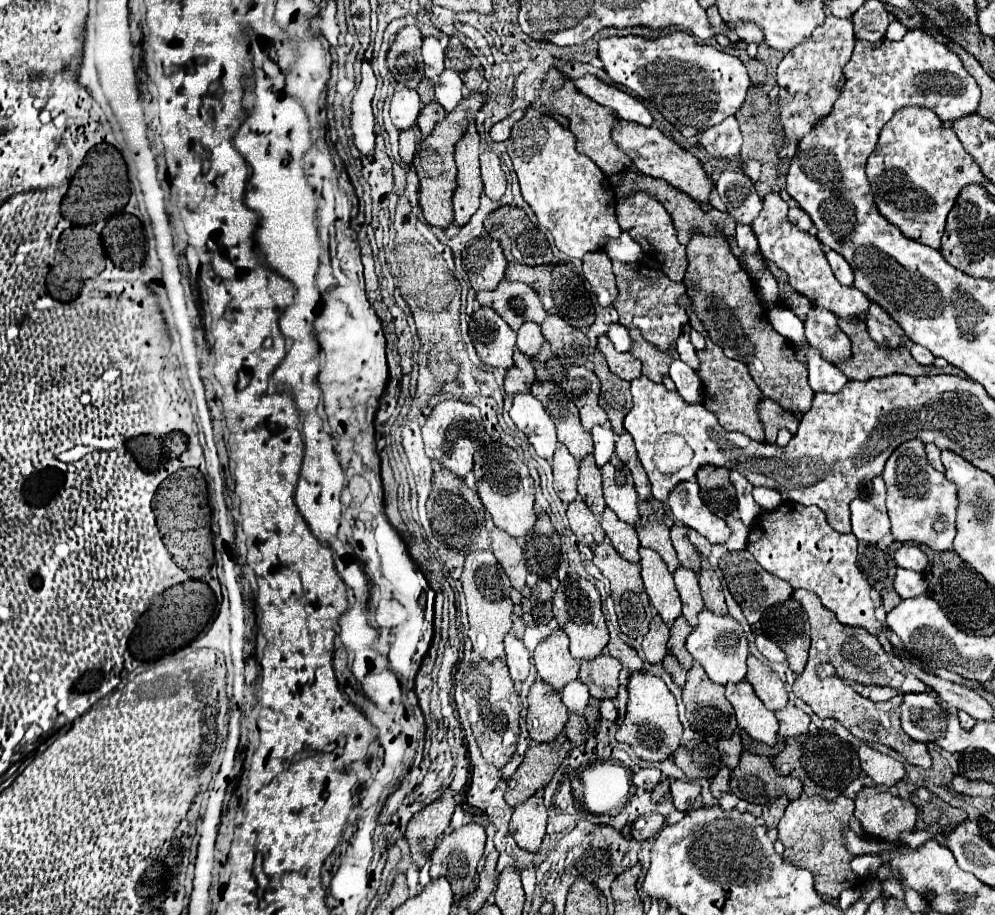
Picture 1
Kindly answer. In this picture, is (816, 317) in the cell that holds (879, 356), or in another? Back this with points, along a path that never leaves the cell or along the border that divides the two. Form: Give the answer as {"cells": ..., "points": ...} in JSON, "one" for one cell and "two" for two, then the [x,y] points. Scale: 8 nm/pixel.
{"cells":"two","points":[[837,317],[837,325],[850,338],[851,342],[851,356],[837,363],[837,365]]}

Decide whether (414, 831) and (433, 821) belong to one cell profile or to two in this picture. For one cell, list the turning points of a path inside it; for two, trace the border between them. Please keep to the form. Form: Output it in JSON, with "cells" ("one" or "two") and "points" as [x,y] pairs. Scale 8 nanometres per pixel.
{"cells":"one","points":[[422,820]]}

